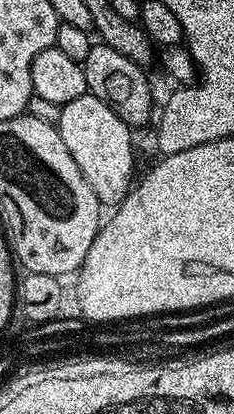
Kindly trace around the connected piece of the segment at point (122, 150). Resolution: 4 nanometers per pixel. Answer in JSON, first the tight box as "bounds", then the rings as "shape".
{"bounds":[56,93,135,208],"shape":[[[85,93],[79,96],[79,100],[71,100],[66,106],[61,107],[61,115],[56,124],[57,131],[63,136],[63,144],[67,144],[67,152],[71,152],[71,160],[75,160],[75,164],[79,164],[79,172],[83,172],[83,180],[87,180],[87,184],[91,184],[91,192],[95,192],[95,196],[101,202],[102,207],[116,208],[123,199],[129,195],[131,187],[135,182],[135,174],[133,178],[133,134],[134,131],[123,121],[119,120],[119,116],[115,116],[115,112],[111,112],[111,108],[107,108],[107,104],[103,104],[103,100],[99,100],[91,93]]]}

